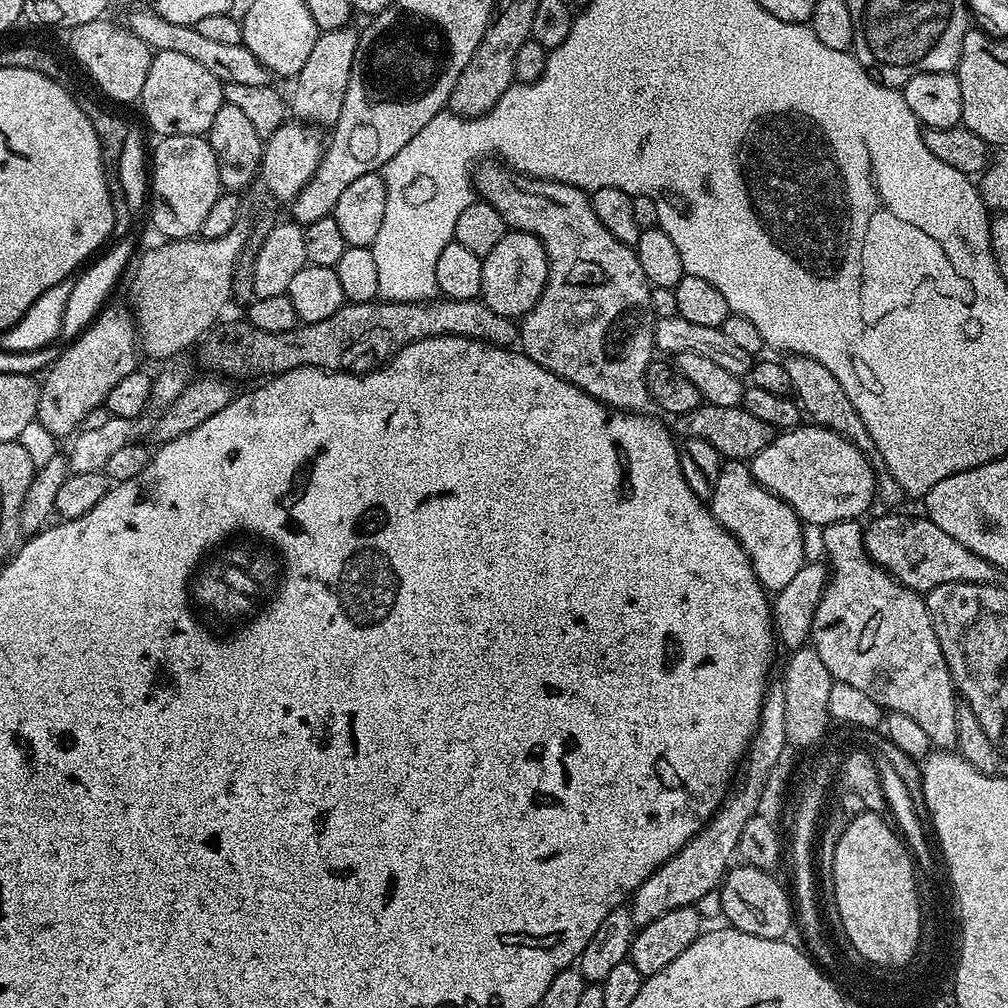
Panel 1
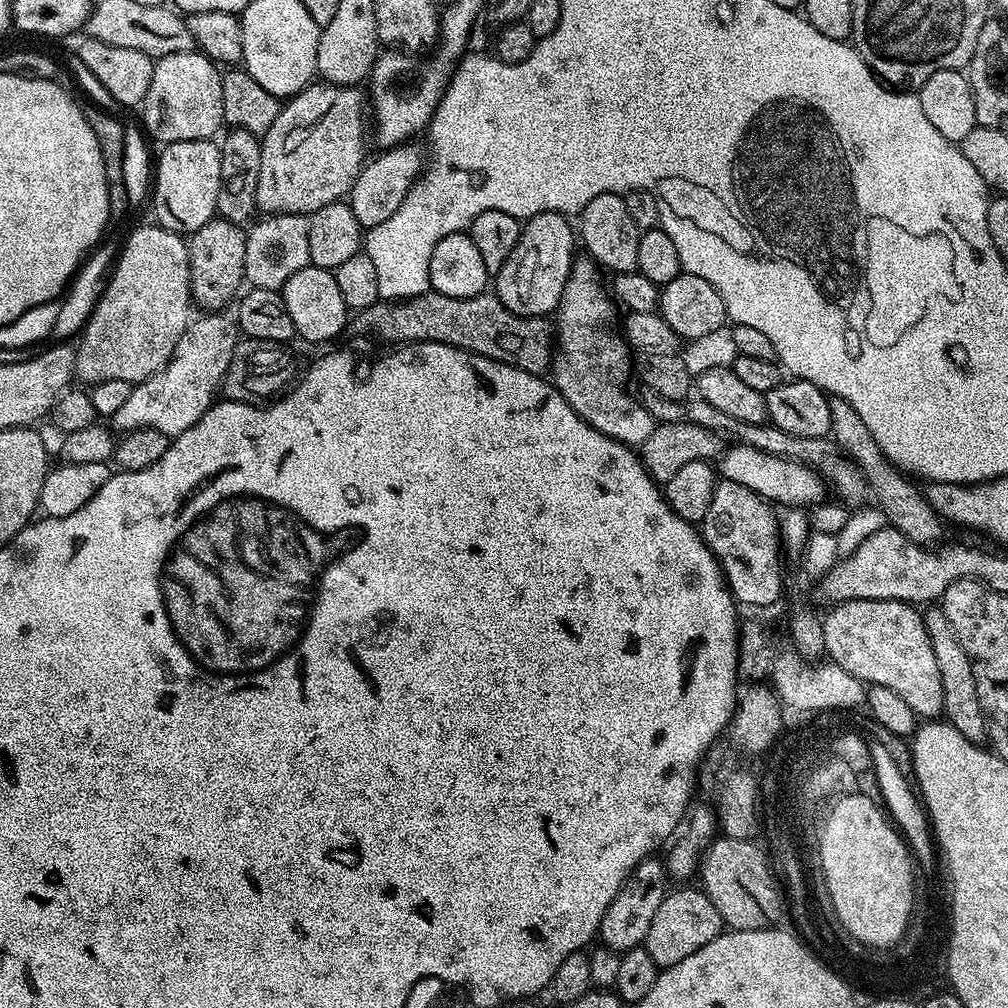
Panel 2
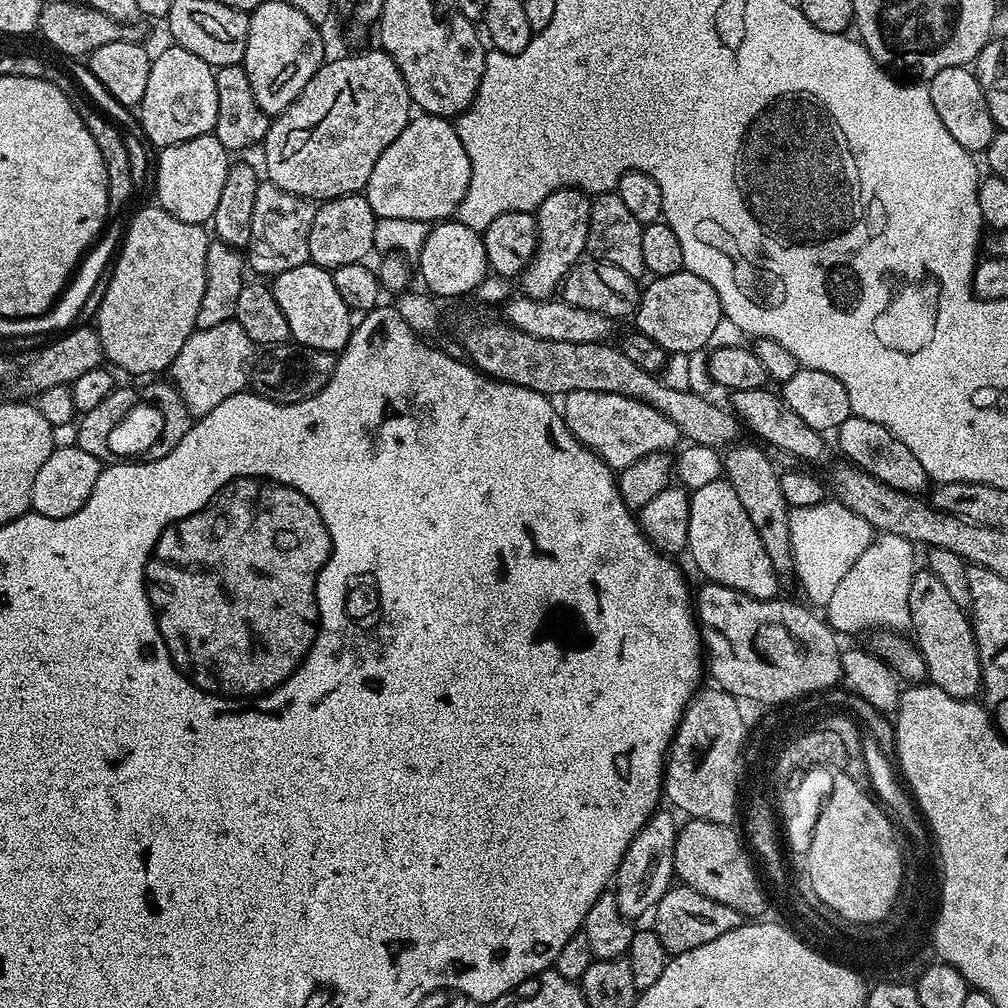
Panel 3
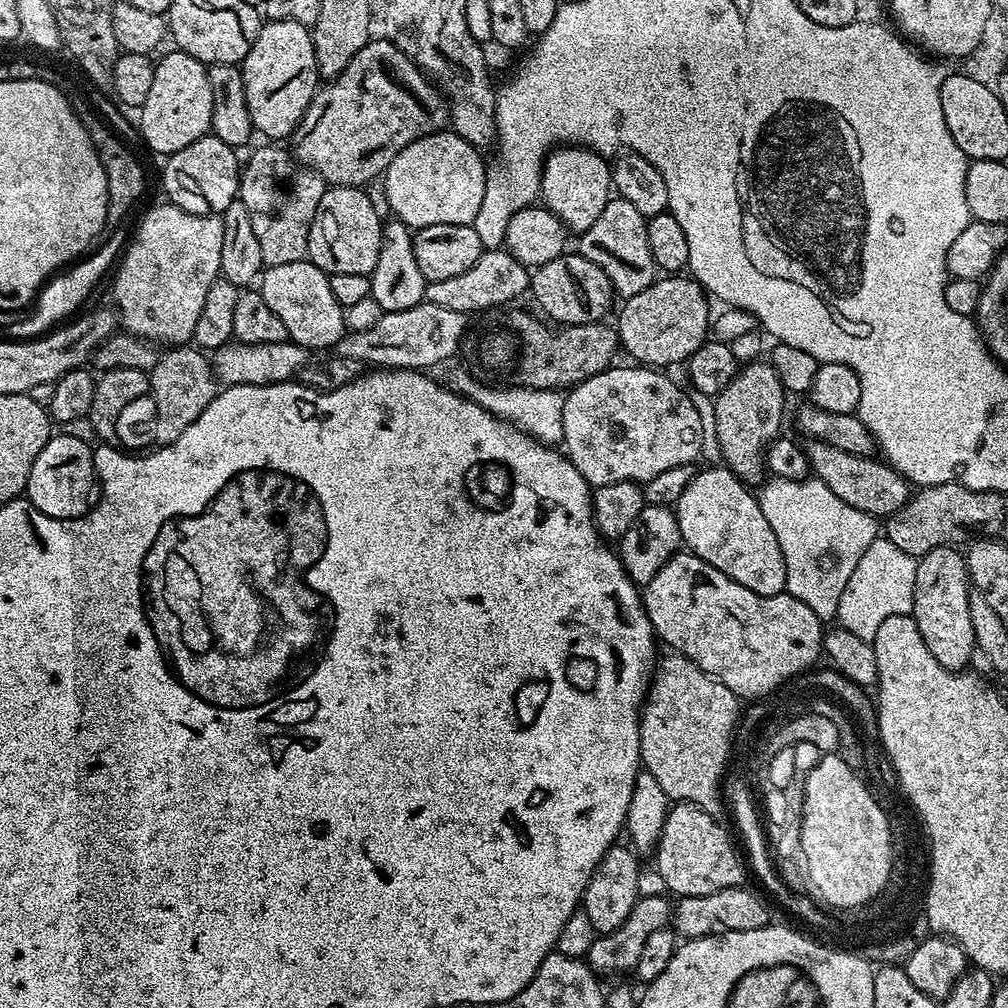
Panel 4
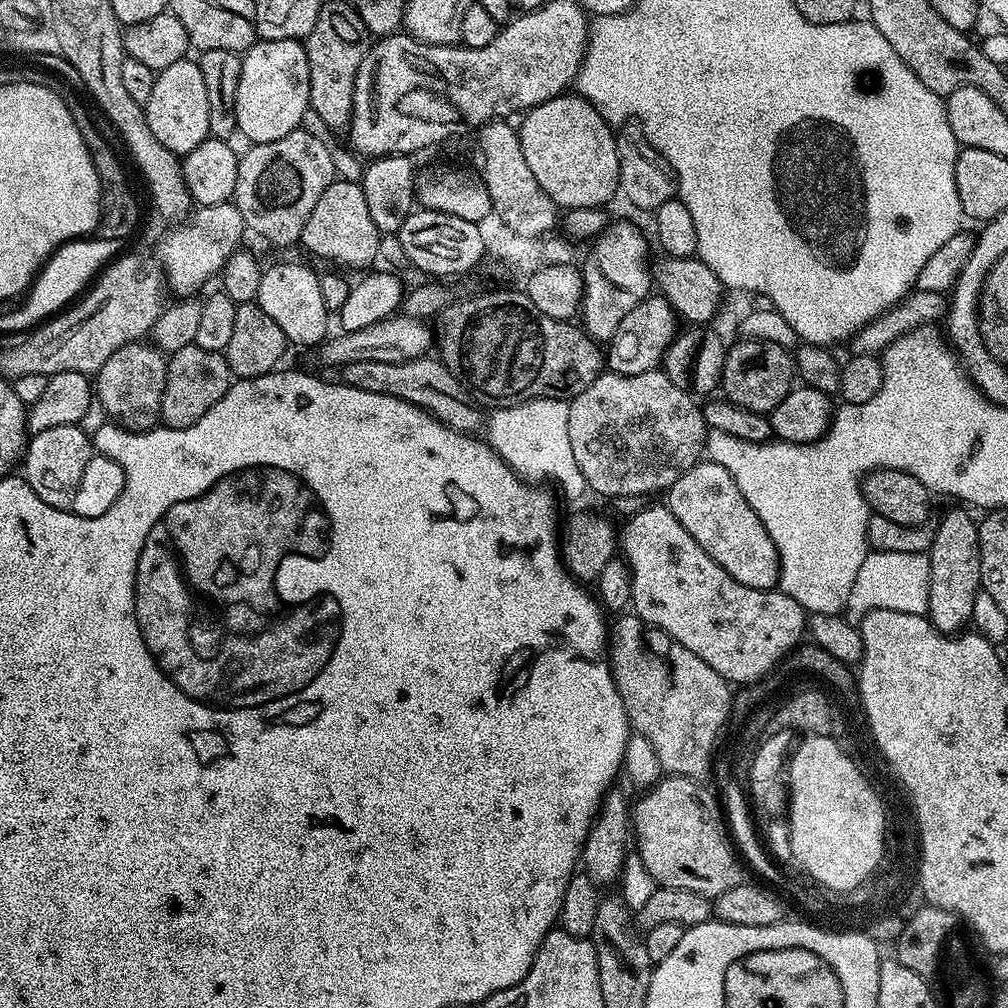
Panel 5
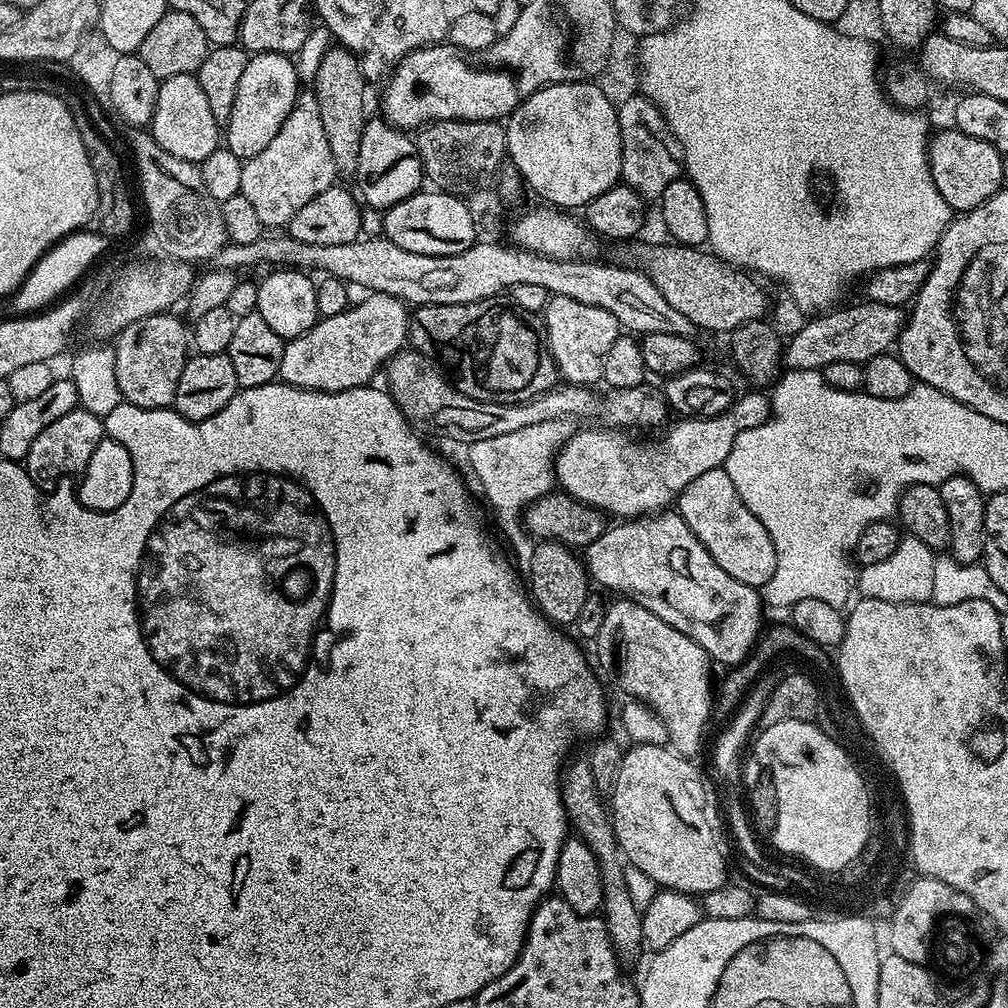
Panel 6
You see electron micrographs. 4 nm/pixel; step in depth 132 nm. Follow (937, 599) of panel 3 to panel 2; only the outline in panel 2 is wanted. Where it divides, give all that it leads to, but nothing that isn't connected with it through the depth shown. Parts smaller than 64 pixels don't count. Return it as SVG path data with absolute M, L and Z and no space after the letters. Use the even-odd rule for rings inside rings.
M932 606L923 613L926 634L930 634L930 646L934 650L934 659L938 661L938 674L942 677L942 702L944 703L943 719L962 734L971 744L983 745L988 735L988 722L978 702L978 686L974 682L974 670L966 650L954 638L950 622L946 622L943 611Z

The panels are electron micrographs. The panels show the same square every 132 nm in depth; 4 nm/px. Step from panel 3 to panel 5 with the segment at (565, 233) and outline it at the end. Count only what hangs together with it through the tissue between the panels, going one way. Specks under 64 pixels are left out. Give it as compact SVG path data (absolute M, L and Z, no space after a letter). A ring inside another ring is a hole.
M561 94L542 102L538 106L523 113L521 124L518 124L522 154L534 178L538 178L538 186L561 209L599 208L607 205L612 195L617 195L620 187L620 171L618 170L618 150L616 149L616 132L613 125L607 124L598 114L598 110L590 101L579 94Z

